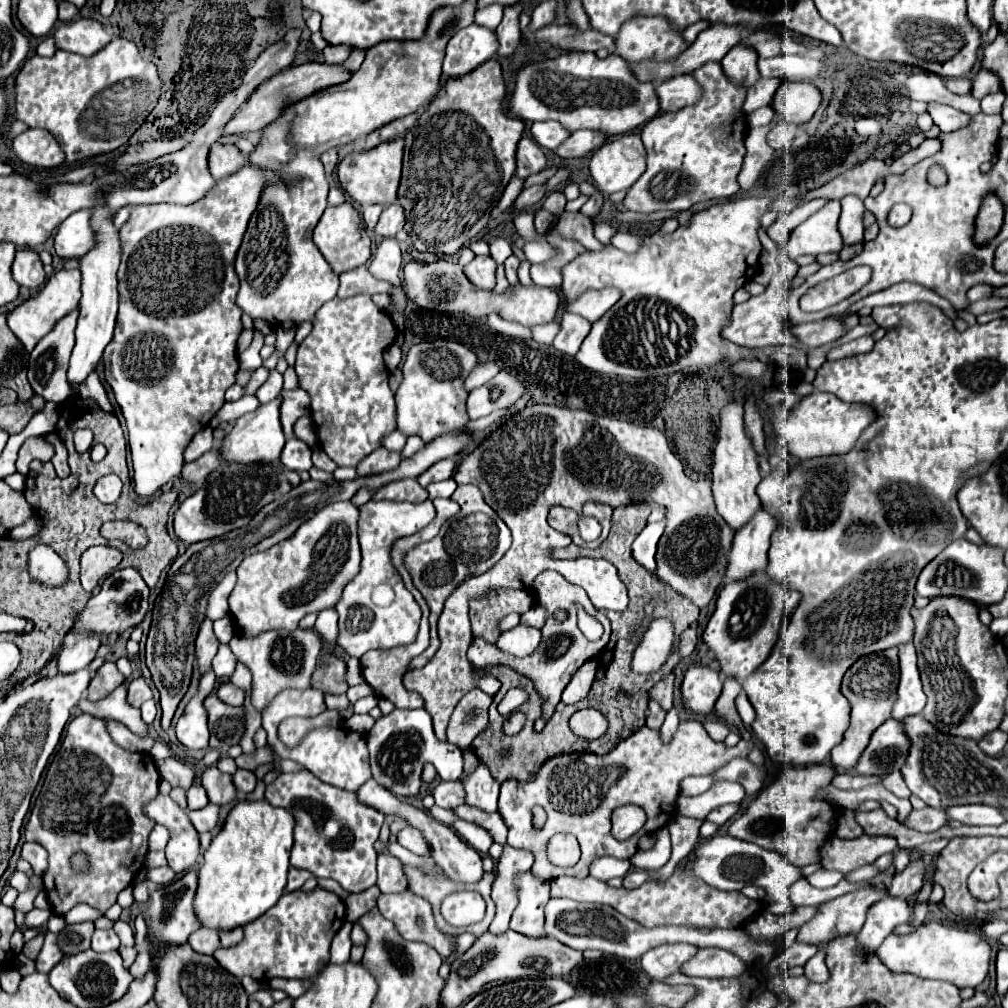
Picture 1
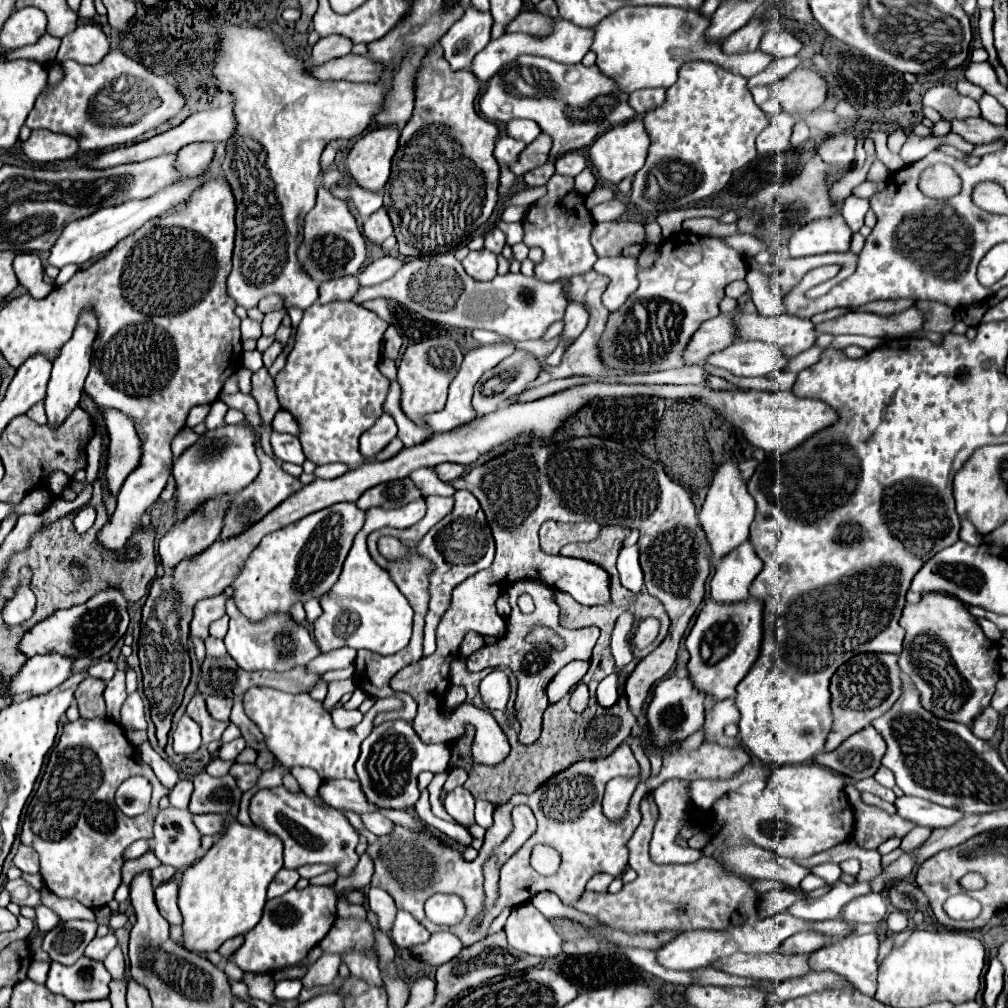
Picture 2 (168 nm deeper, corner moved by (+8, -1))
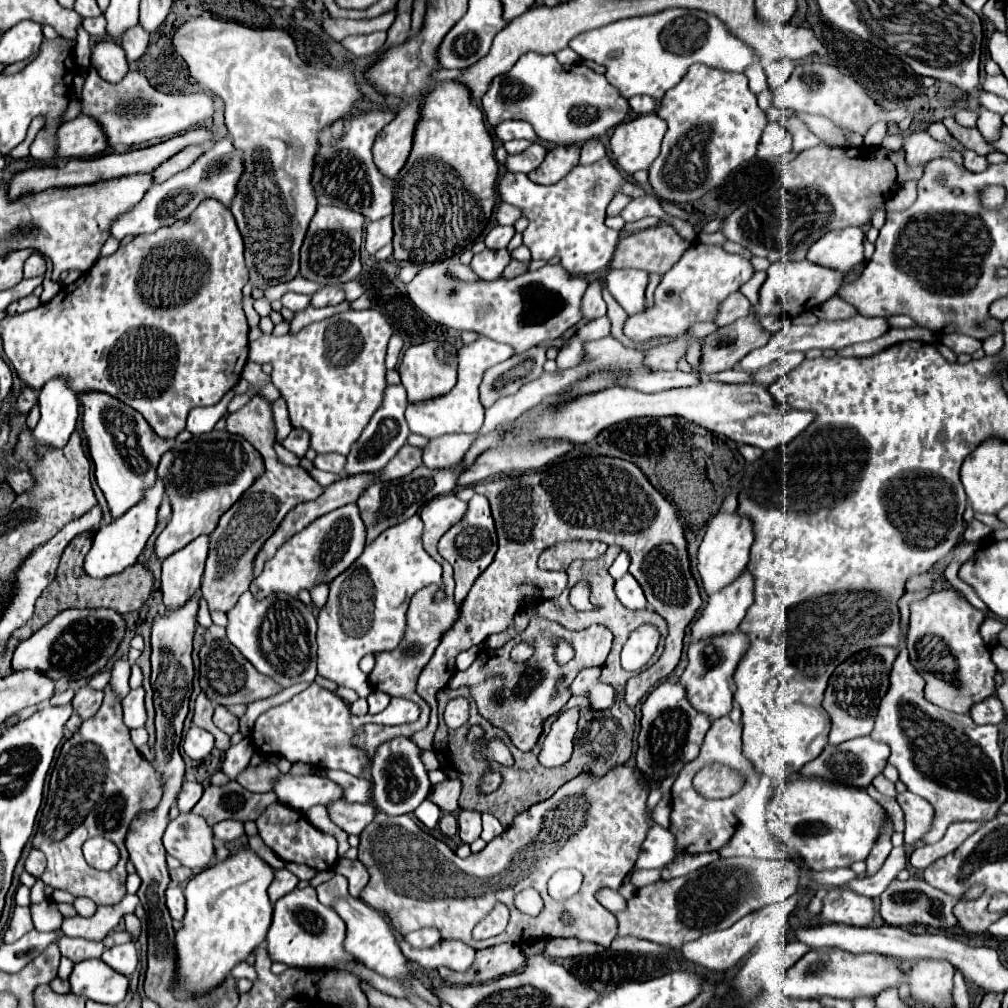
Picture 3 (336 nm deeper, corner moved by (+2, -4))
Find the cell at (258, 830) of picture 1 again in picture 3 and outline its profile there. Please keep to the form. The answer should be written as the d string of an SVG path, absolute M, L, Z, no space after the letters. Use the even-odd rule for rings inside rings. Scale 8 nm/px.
M245 847L229 859L201 871L187 883L187 913L183 927L175 931L175 999L209 995L231 975L235 965L245 961L253 949L265 941L273 917L273 903L267 897L271 881L273 867Z

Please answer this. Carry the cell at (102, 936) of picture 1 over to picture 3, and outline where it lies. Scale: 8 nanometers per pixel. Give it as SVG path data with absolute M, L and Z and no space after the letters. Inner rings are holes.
M123 943L111 949L105 949L101 959L115 971L131 977L137 967L137 949L133 943Z

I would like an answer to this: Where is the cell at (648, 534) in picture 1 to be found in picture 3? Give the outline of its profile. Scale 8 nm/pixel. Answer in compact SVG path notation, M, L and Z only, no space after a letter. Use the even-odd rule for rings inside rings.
M629 573L615 583L615 595L621 601L621 605L631 611L639 611L647 607L643 589L639 587L639 583L635 583L635 579Z

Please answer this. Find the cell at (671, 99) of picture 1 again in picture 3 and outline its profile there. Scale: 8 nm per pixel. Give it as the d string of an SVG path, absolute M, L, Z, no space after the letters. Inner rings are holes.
M637 95L637 97L631 97L631 99L629 99L629 107L631 107L637 115L651 113L651 111L655 109L655 99L651 99L649 95Z

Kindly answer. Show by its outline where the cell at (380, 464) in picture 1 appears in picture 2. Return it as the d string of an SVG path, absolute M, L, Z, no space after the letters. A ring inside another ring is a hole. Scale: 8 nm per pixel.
M395 438L395 440L393 440L389 446L385 446L385 448L381 450L381 454L377 454L373 460L375 460L375 462L383 462L383 460L389 460L389 458L393 458L393 456L395 456L395 454L397 454L401 448L403 448L401 440L399 440L399 438Z

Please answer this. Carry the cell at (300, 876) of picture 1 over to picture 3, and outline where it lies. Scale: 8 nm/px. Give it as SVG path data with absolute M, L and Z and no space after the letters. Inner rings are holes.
M277 869L277 871L275 871L275 879L273 879L273 883L269 885L269 899L271 899L271 903L275 903L275 901L281 899L283 895L287 895L291 889L295 889L297 883L299 883L299 879L297 879L291 871L287 871L287 869Z

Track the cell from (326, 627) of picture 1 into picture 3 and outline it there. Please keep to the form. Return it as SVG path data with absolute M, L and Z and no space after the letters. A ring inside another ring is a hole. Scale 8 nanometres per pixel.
M319 583L311 589L311 599L315 607L323 607L327 601L327 593L329 593L329 583Z

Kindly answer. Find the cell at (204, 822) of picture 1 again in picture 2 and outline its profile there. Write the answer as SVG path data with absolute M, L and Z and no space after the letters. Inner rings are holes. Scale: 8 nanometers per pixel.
M195 814L193 824L201 834L219 834L223 830L221 814Z

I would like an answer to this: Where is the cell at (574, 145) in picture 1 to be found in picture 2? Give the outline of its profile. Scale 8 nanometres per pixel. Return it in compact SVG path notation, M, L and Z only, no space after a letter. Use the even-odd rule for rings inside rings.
M541 134L535 142L531 142L531 144L525 148L525 152L521 154L521 160L517 160L517 164L513 164L511 172L513 172L515 176L523 176L525 172L529 172L529 170L533 170L533 168L545 164L551 148L553 148L551 136Z

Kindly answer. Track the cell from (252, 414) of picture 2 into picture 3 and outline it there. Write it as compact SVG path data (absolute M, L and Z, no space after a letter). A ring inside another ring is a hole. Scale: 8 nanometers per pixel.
M293 429L289 437L283 441L283 447L293 451L297 457L303 457L305 451L309 449L309 433L303 429Z

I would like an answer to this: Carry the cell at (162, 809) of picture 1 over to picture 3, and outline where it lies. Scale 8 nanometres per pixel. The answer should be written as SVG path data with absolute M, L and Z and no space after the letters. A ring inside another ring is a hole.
M181 813L171 821L163 835L163 843L169 855L177 857L195 873L207 869L215 861L213 829L195 813Z

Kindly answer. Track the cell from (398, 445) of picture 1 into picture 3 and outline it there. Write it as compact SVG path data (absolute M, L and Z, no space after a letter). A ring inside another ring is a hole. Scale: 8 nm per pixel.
M403 385L387 387L383 393L381 407L373 413L373 417L369 419L361 437L351 445L347 463L343 467L343 475L349 477L349 475L359 475L359 473L377 473L397 455L397 451L405 445L407 435L409 435L409 427L403 417L405 407L407 407L407 395L403 391Z

